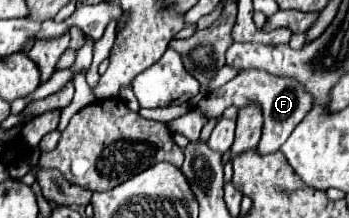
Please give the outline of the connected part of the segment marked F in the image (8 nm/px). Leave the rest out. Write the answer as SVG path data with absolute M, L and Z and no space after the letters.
M241 72L231 82L223 84L219 90L209 92L199 100L201 110L209 118L221 117L224 110L230 106L245 108L249 104L257 104L263 112L263 136L257 146L257 152L261 156L267 156L277 152L285 144L293 128L303 120L305 112L309 110L311 100L309 100L309 94L301 88L301 84L297 84L297 80L277 80L267 72Z

